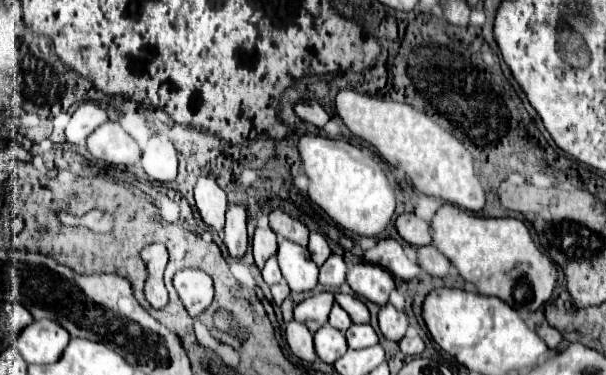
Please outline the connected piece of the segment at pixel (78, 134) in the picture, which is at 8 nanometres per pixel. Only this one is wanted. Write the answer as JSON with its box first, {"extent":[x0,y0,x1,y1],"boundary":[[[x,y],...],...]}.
{"extent":[65,102,109,144],"boundary":[[[85,102],[85,104],[81,104],[75,110],[69,126],[65,128],[67,142],[71,142],[71,144],[83,144],[85,138],[95,128],[99,128],[103,122],[107,122],[107,120],[109,120],[107,110],[99,102]]]}

